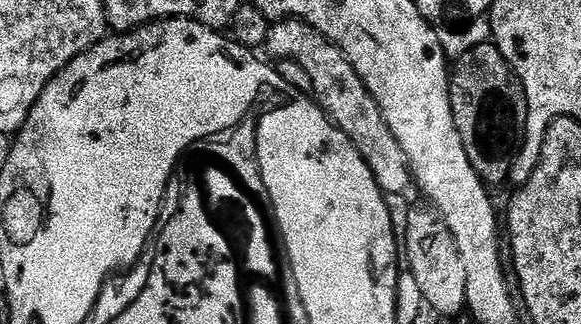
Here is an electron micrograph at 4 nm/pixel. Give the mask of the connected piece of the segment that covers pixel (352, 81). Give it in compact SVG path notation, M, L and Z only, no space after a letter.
M292 16L272 25L265 50L266 53L272 54L270 55L272 59L288 58L301 64L301 68L309 72L311 90L318 105L336 126L341 127L355 141L355 147L371 166L371 171L383 191L403 194L410 191L410 186L413 186L411 164L397 136L387 123L377 100L369 92L361 76L357 76L354 66L344 56L341 47L332 44L321 31L310 26L308 22Z

